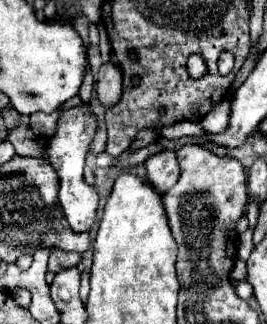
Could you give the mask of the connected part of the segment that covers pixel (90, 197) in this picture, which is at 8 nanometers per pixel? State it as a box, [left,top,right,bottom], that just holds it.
[43,104,97,232]

